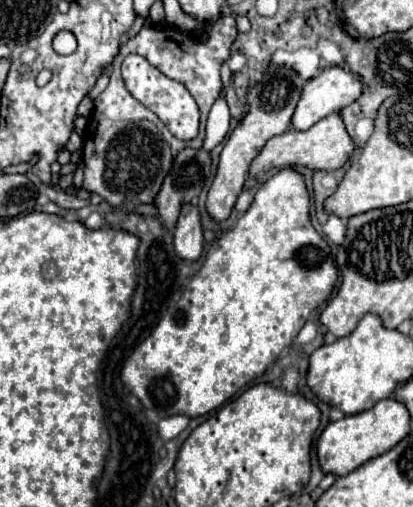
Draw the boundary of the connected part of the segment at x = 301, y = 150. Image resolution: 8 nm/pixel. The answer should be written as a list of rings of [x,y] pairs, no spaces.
[[[332,113],[324,119],[320,119],[318,123],[314,123],[308,131],[294,131],[288,129],[282,135],[272,137],[264,149],[258,153],[258,157],[250,163],[250,177],[258,175],[260,171],[268,171],[272,167],[308,167],[310,171],[334,171],[340,169],[350,153],[354,151],[354,143],[350,139],[350,135],[346,133],[344,121],[340,117],[340,113]]]

